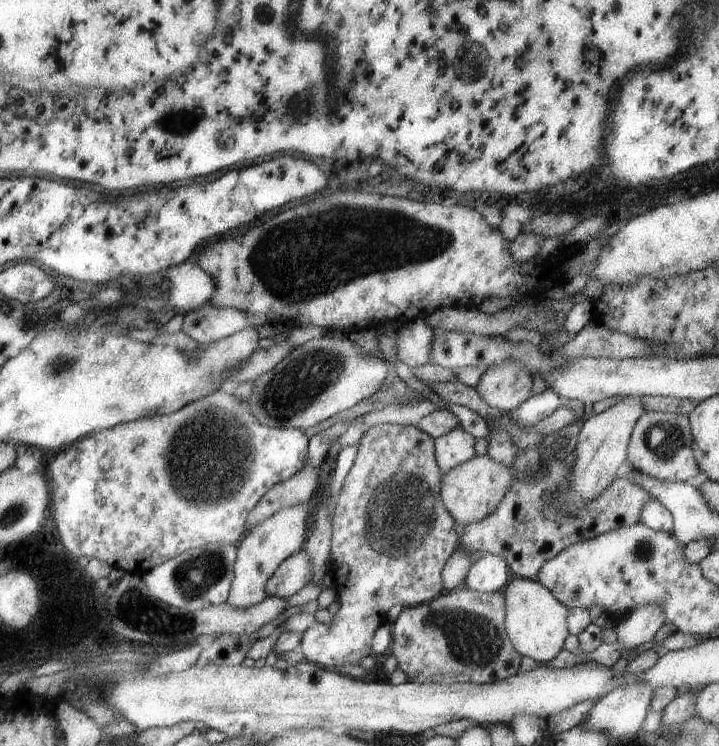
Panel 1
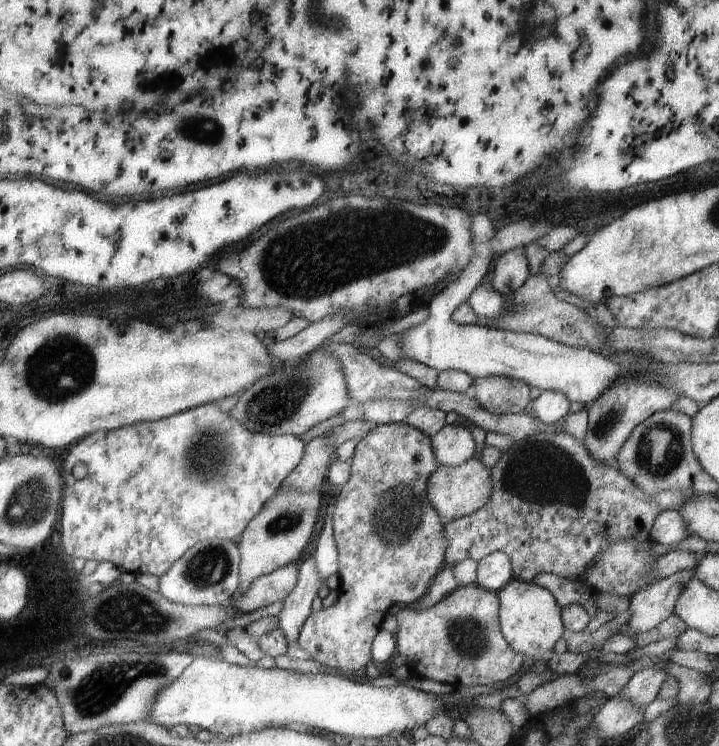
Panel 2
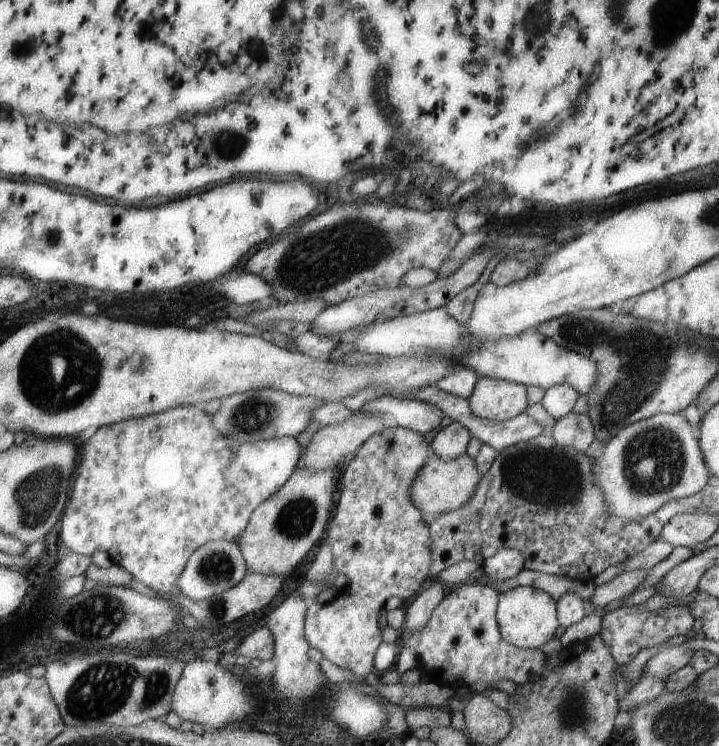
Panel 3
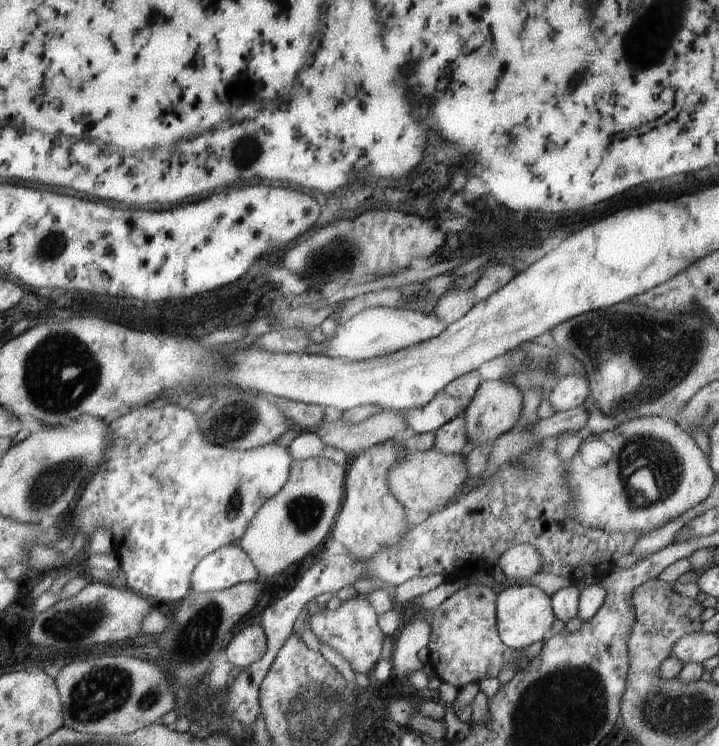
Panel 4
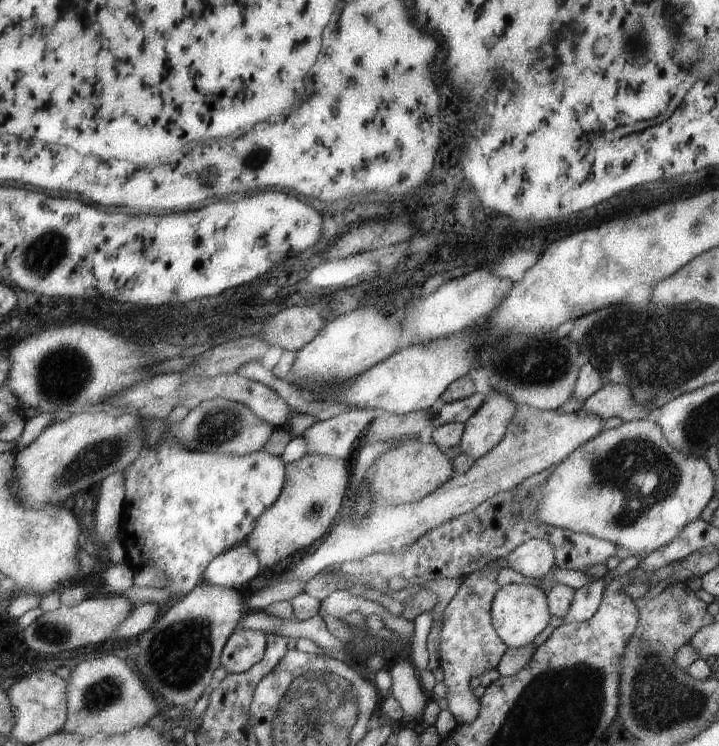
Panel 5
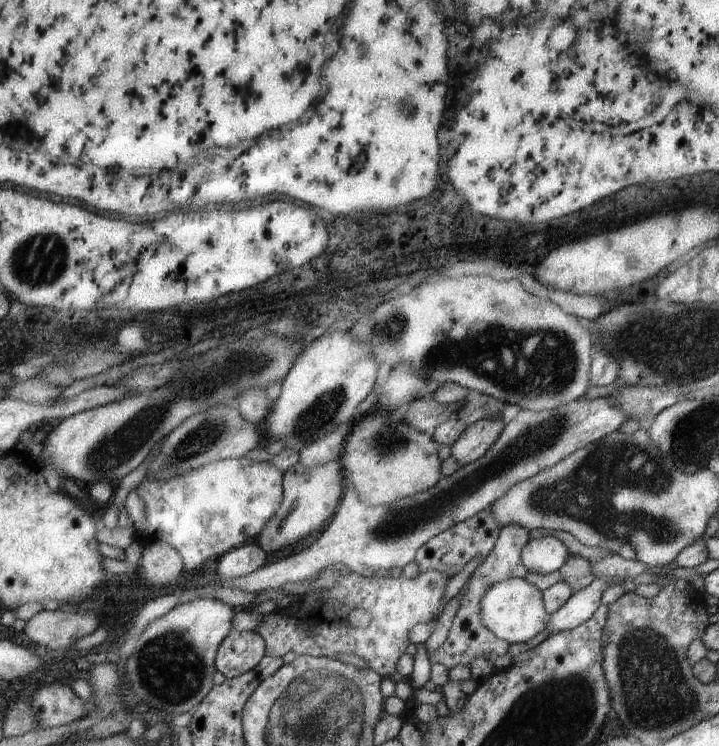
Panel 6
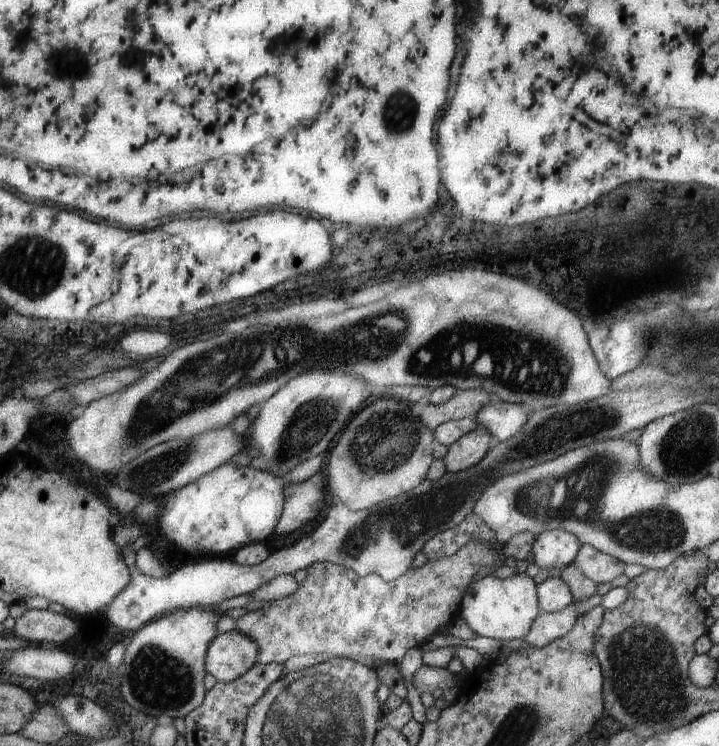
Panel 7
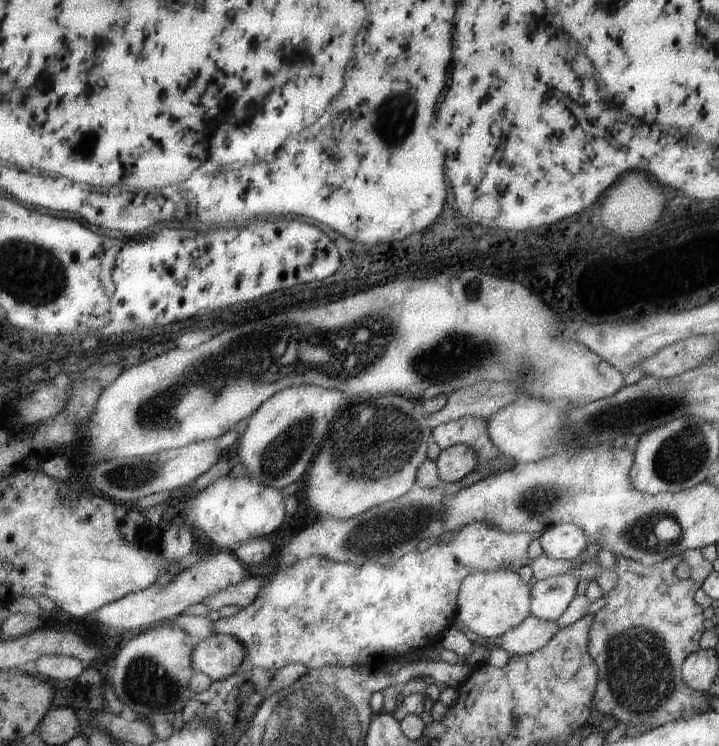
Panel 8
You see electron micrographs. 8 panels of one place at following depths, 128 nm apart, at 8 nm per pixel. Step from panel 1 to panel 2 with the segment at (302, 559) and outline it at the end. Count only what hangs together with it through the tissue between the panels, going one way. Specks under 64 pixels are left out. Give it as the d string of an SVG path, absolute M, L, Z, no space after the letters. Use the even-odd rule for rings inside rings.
M289 563L257 577L246 591L229 605L233 605L240 614L253 612L271 602L284 600L296 585L297 579L297 564Z

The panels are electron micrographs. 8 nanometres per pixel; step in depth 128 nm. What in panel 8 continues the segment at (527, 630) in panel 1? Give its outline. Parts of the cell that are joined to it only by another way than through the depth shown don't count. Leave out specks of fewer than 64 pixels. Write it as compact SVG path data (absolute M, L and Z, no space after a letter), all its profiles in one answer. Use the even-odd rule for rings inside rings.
M511 570L473 572L459 584L455 598L455 625L481 638L497 638L529 617L530 585Z

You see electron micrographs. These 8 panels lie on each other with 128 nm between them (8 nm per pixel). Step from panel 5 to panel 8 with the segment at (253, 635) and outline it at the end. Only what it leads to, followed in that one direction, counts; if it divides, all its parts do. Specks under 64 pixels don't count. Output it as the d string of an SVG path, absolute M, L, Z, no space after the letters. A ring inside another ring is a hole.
M211 634L193 644L191 668L207 674L212 681L235 674L245 656L245 648L233 636Z

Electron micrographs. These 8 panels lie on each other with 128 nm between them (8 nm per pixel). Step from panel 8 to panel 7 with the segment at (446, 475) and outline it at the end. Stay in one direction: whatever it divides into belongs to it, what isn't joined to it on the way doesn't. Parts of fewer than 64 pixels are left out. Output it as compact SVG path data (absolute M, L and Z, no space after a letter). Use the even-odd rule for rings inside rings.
M477 426L473 430L460 435L452 445L448 446L448 451L442 458L446 470L454 473L481 460L487 452L489 438L491 438L490 432L485 430L483 426Z

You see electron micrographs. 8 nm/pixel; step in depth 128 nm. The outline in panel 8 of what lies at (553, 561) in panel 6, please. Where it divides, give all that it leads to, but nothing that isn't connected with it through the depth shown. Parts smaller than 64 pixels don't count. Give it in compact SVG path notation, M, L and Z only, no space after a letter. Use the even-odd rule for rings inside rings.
M564 523L553 525L539 535L542 554L551 559L569 561L575 559L587 544L585 532L579 526Z

